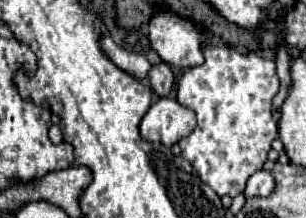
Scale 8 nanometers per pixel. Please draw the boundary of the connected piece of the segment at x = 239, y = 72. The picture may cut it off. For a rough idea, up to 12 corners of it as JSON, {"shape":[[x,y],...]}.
{"shape":[[276,35],[202,45],[176,99],[182,157],[236,197],[278,137]]}

